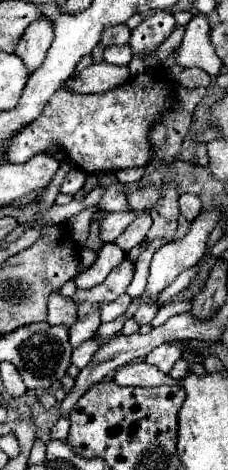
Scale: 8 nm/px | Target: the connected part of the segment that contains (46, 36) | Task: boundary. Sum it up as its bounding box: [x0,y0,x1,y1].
[16,18,54,72]

